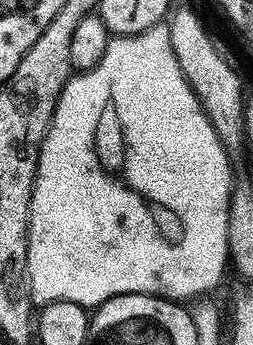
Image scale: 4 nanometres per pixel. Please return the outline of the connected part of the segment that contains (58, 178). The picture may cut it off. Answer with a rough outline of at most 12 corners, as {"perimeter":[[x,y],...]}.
{"perimeter":[[170,28],[67,83],[35,304],[197,300],[230,159]]}

